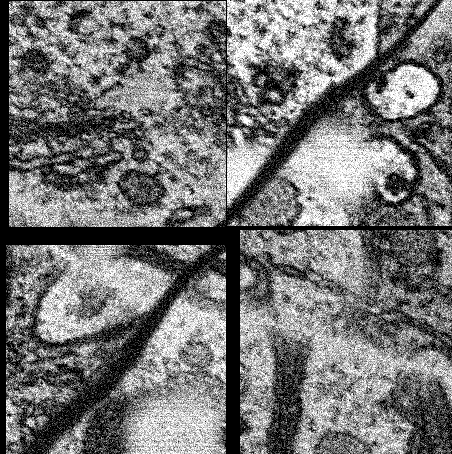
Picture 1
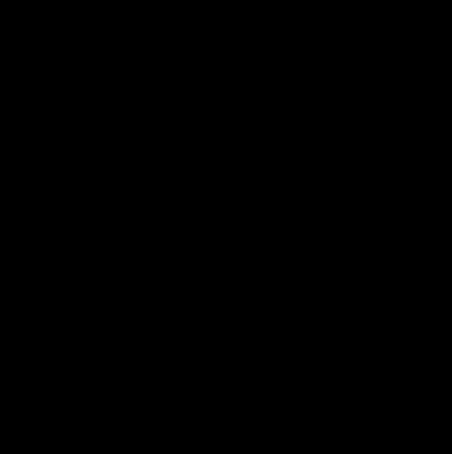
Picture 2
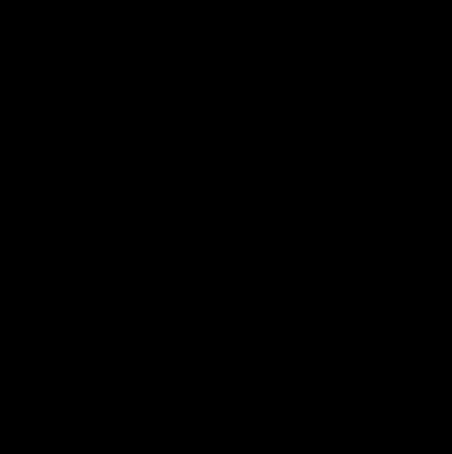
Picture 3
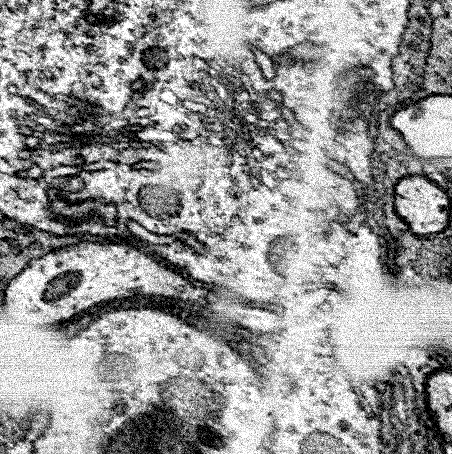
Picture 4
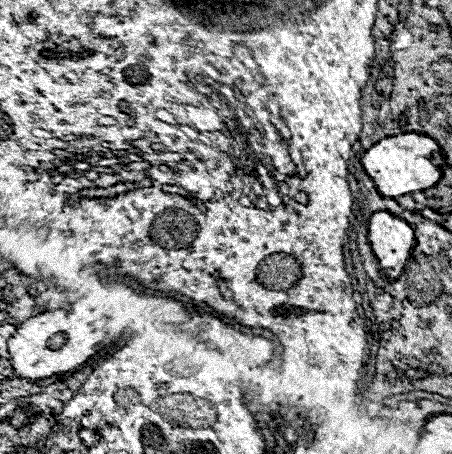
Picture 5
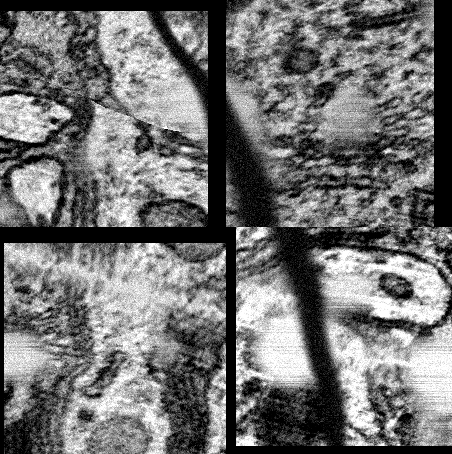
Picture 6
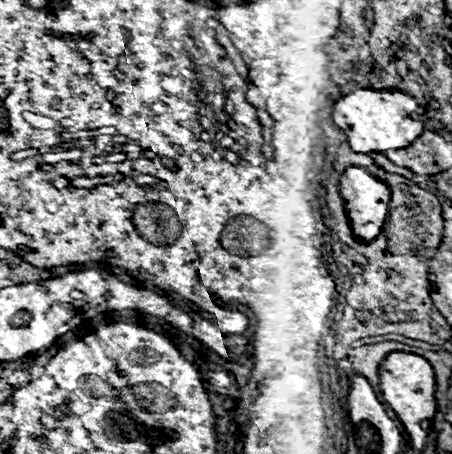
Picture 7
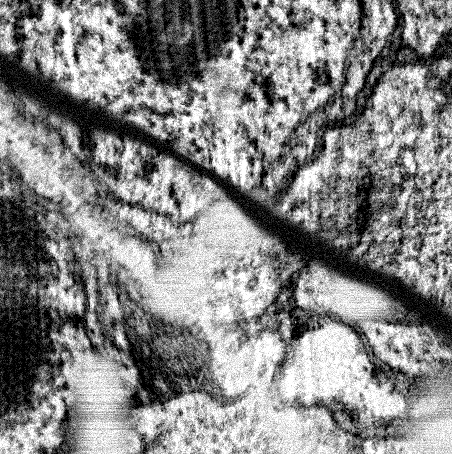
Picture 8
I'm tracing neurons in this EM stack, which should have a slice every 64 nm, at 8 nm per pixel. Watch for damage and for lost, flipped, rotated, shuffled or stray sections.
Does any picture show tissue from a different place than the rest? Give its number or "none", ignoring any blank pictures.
8

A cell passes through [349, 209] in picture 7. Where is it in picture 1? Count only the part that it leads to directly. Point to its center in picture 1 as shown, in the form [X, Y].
[392, 172]

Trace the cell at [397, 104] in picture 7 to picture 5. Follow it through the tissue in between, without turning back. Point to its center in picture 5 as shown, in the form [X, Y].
[400, 165]

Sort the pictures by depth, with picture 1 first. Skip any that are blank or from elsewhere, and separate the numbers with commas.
1, 4, 6, 5, 7

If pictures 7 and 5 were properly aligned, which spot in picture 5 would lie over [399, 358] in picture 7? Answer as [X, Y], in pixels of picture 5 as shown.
[434, 420]

